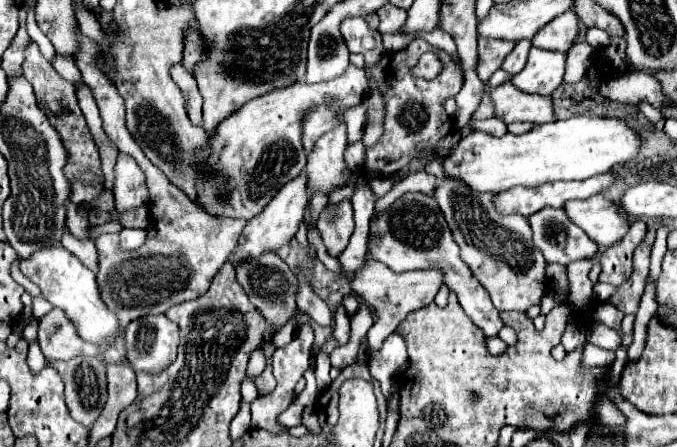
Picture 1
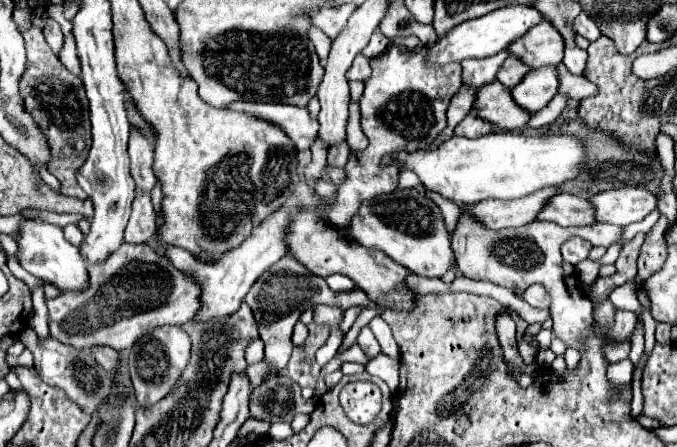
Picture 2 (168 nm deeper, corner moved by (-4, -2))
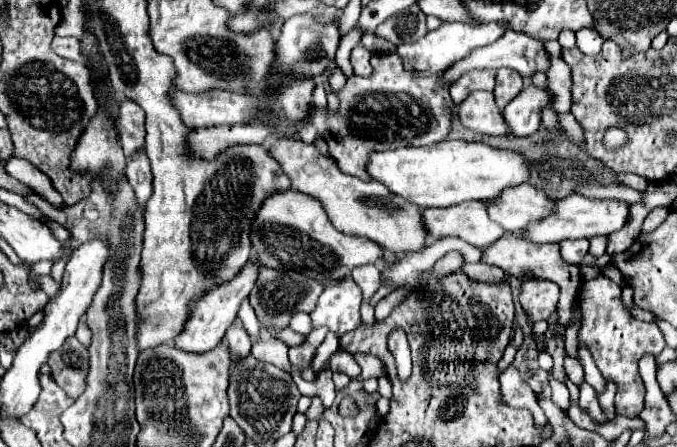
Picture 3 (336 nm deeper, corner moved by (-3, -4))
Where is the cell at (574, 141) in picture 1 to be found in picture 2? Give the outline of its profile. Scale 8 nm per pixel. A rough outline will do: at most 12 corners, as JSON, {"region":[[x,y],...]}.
{"region":[[452,136],[394,152],[420,188],[464,206],[576,178],[570,136]]}

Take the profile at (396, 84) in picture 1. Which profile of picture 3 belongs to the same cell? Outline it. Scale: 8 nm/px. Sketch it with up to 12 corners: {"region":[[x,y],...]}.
{"region":[[373,54],[337,114],[313,108],[323,136],[339,170],[367,182],[371,152],[451,134],[443,74]]}

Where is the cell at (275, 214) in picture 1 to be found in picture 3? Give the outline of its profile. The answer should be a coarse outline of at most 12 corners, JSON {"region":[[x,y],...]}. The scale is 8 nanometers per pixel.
{"region":[[253,256],[231,282],[207,290],[175,338],[185,352],[223,340],[259,278]]}

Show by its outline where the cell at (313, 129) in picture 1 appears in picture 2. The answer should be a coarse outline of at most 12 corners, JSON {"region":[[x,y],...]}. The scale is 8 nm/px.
{"region":[[232,102],[230,110],[274,122],[298,150],[312,146],[318,120],[290,104]]}

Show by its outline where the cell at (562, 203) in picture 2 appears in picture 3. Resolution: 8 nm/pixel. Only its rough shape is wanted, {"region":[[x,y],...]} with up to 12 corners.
{"region":[[531,184],[487,202],[507,232],[547,218],[551,196]]}

